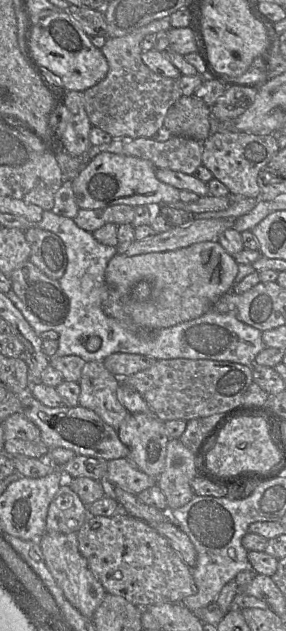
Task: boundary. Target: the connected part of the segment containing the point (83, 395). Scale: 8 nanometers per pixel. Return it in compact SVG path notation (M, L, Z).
M89 361L84 365L78 383L79 406L94 411L117 430L129 414L117 398L120 379L108 371L103 362Z

